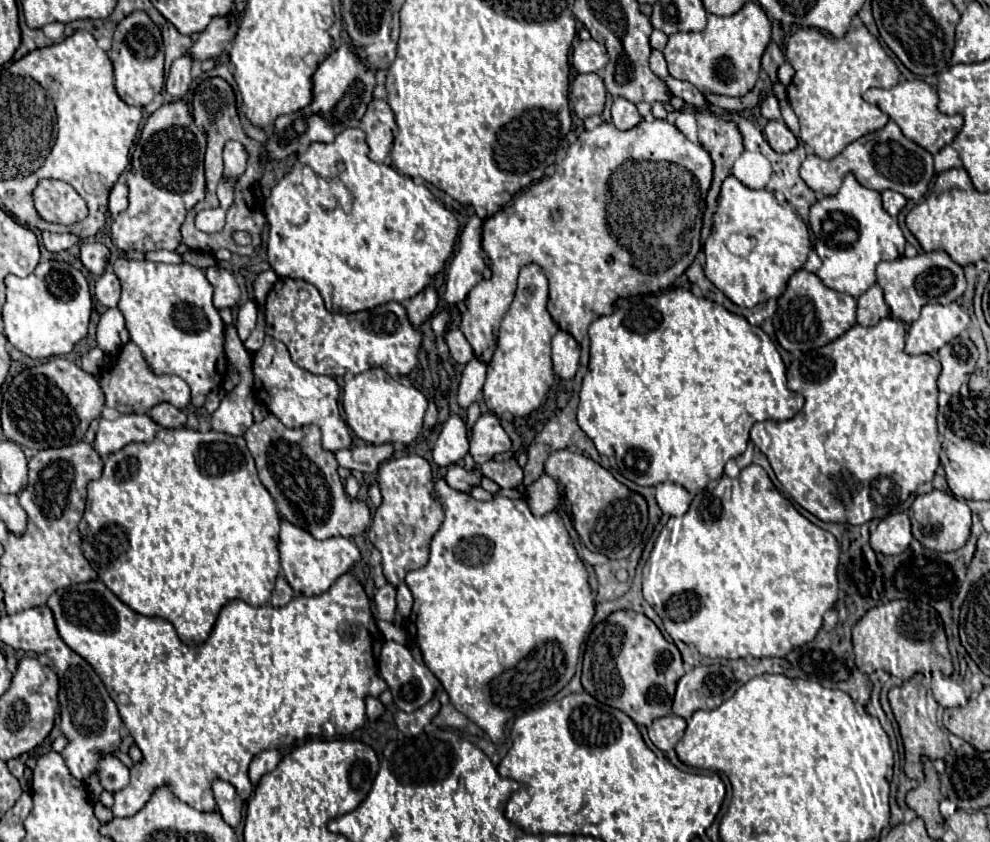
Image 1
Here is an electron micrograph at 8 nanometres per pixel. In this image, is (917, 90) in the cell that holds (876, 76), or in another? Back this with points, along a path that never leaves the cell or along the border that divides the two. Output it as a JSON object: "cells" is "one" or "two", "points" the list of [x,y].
{"cells":"two","points":[[890,120],[888,114],[882,112],[878,106],[863,101],[862,96],[871,87],[890,90],[890,88],[899,84],[902,80]]}

